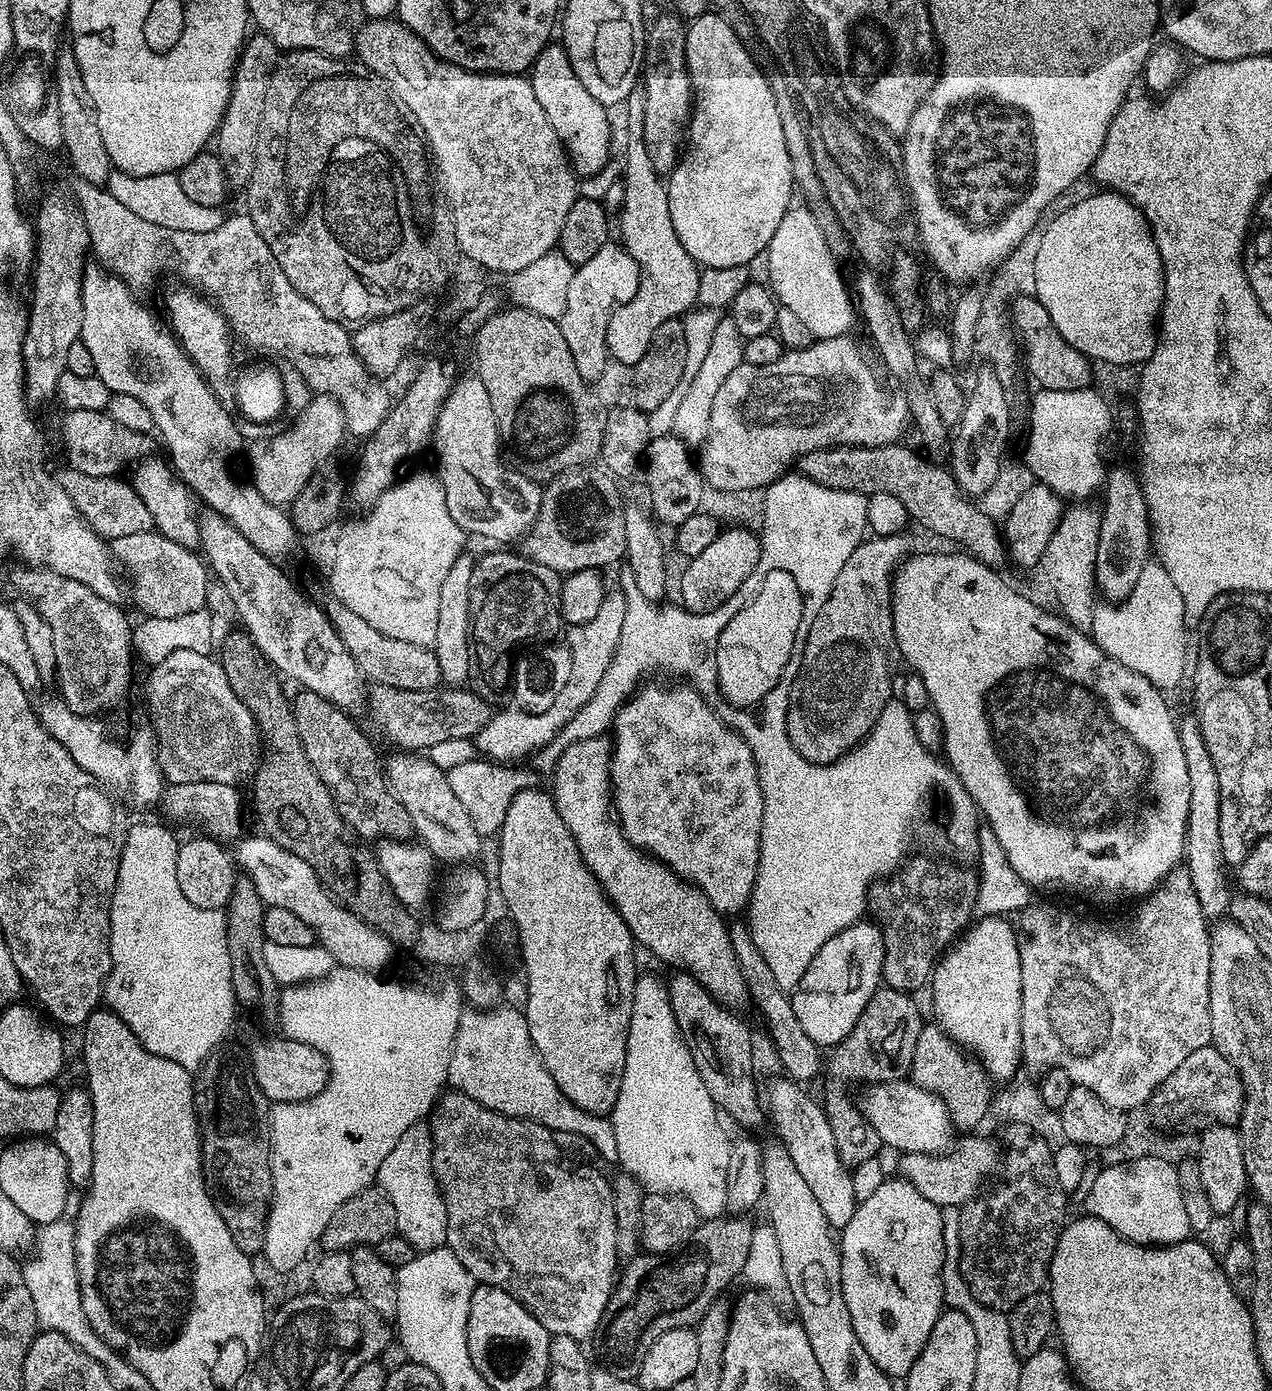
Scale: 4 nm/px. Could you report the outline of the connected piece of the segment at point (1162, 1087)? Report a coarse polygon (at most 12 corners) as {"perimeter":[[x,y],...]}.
{"perimeter":[[1215,1046],[1194,1050],[1146,1107],[1164,1134],[1236,1126],[1244,1087]]}

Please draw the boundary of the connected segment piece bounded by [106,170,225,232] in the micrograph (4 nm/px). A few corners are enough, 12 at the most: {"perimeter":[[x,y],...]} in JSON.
{"perimeter":[[112,171],[106,190],[146,222],[188,232],[223,224],[198,206],[179,175]]}

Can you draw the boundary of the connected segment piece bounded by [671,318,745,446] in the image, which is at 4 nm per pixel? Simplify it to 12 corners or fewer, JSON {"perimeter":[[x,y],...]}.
{"perimeter":[[721,318],[698,374],[678,402],[671,435],[704,443],[714,397],[744,363],[744,337]]}

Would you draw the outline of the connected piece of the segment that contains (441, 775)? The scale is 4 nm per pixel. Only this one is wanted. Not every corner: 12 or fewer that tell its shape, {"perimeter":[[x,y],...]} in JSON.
{"perimeter":[[412,752],[386,764],[392,792],[437,861],[482,837],[445,769]]}

